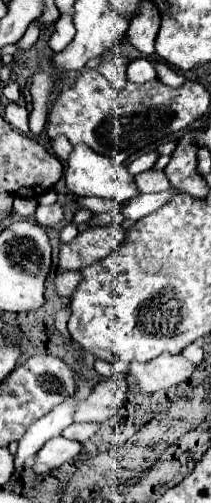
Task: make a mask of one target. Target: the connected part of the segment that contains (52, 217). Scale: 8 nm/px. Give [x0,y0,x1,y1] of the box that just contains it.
[35,203,61,227]

